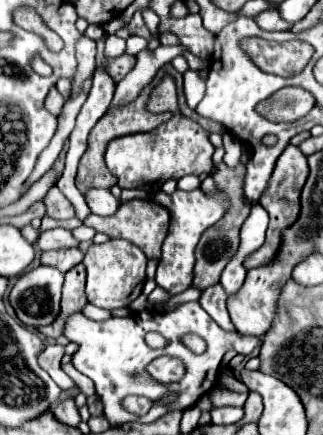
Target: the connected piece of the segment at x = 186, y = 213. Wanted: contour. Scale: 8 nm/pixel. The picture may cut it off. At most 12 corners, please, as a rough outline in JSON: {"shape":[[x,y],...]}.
{"shape":[[200,188],[152,200],[170,212],[156,284],[190,288],[194,248],[228,206]]}

